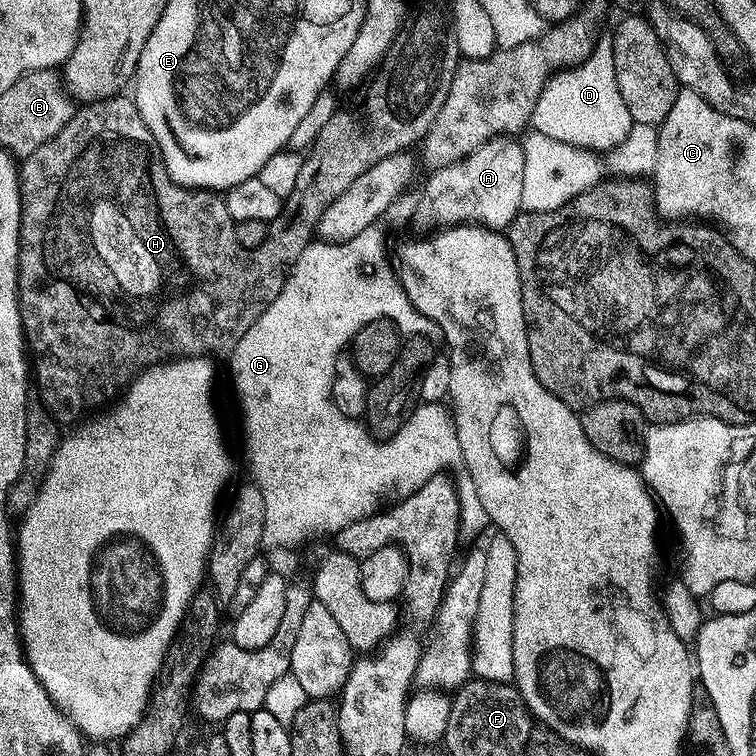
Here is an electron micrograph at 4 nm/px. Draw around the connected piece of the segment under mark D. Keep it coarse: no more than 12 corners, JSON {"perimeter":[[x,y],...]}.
{"perimeter":[[611,39],[550,77],[531,127],[579,148],[632,129]]}

